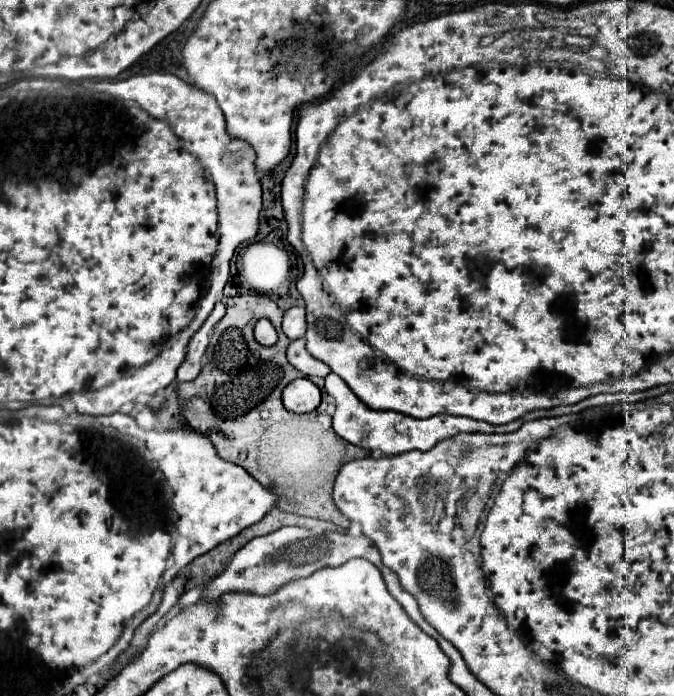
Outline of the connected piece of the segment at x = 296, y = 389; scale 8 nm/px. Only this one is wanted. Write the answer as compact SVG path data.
M302 377L282 391L282 401L292 413L310 413L320 405L320 389L310 379Z

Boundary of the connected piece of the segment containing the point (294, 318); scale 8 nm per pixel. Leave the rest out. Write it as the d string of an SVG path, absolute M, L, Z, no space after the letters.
M302 305L290 307L290 309L284 313L282 331L288 335L288 339L304 337L304 331L306 331L306 315L304 315L304 307L302 307Z

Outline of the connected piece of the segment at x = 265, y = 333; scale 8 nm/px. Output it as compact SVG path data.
M268 319L256 321L256 325L254 325L254 337L256 337L258 343L262 343L266 347L270 347L272 343L276 343L276 339L278 339L276 329L272 327L272 323Z

